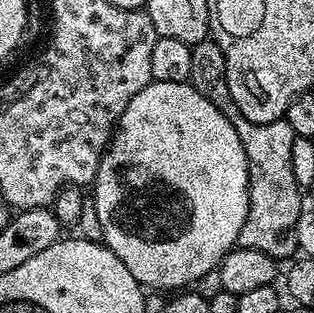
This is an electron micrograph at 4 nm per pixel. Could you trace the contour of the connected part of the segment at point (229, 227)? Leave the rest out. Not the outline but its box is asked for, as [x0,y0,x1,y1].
[91,81,248,293]

